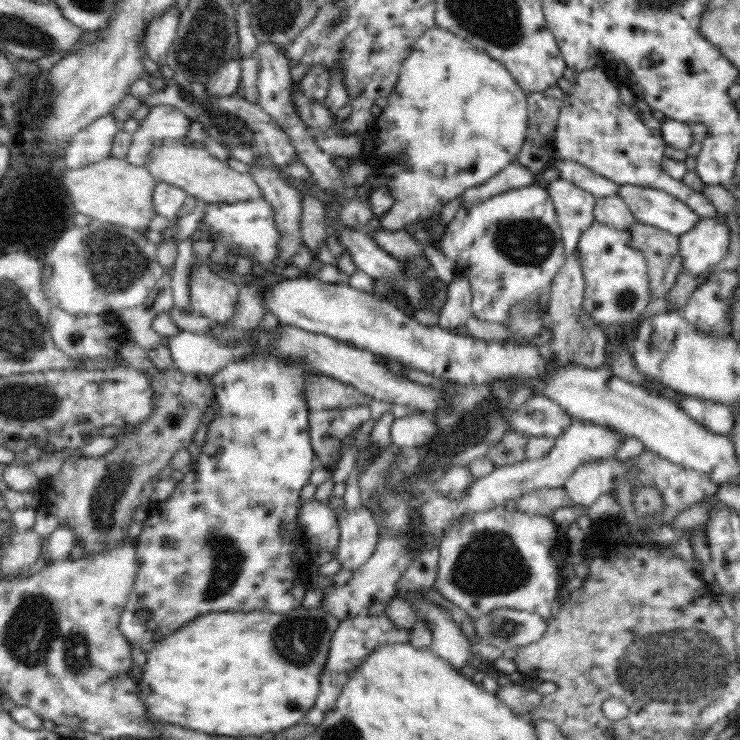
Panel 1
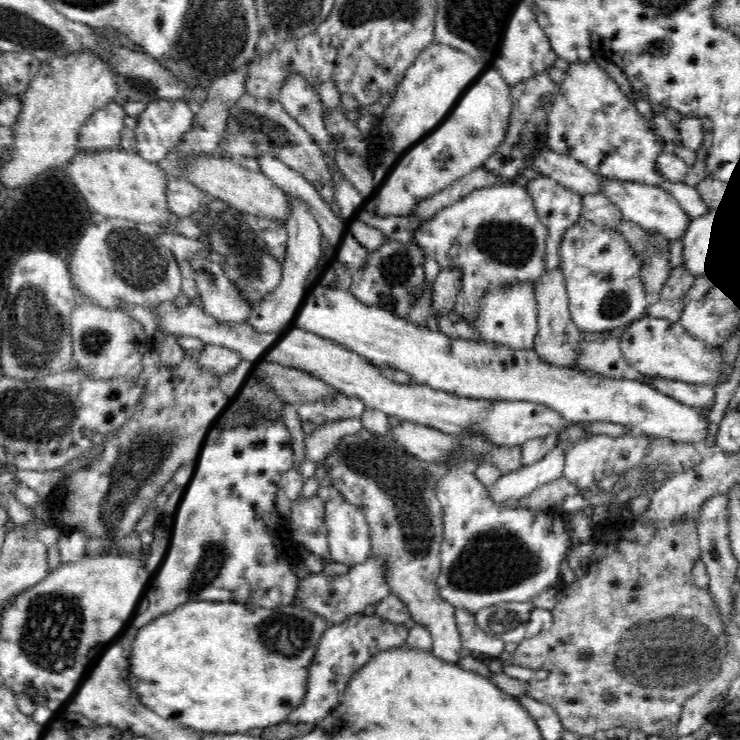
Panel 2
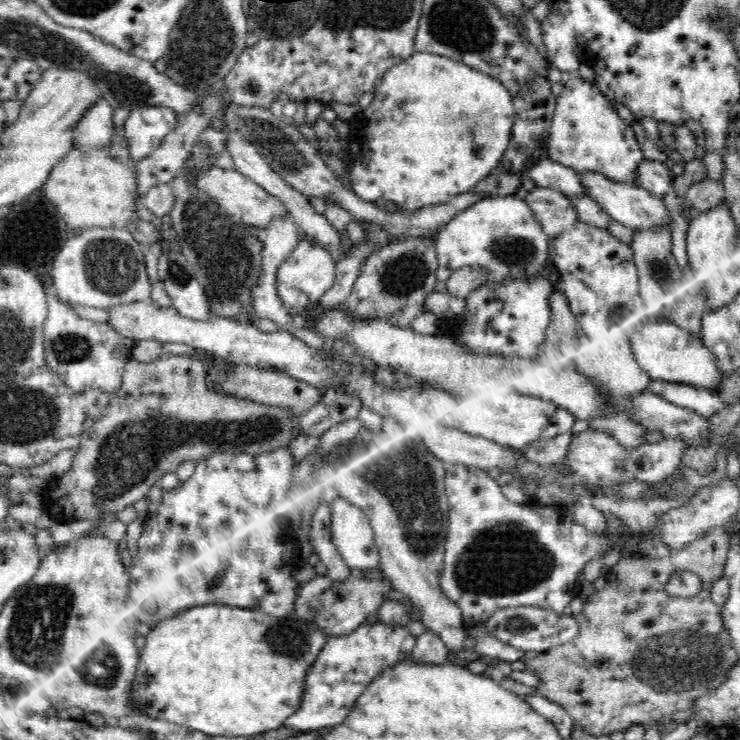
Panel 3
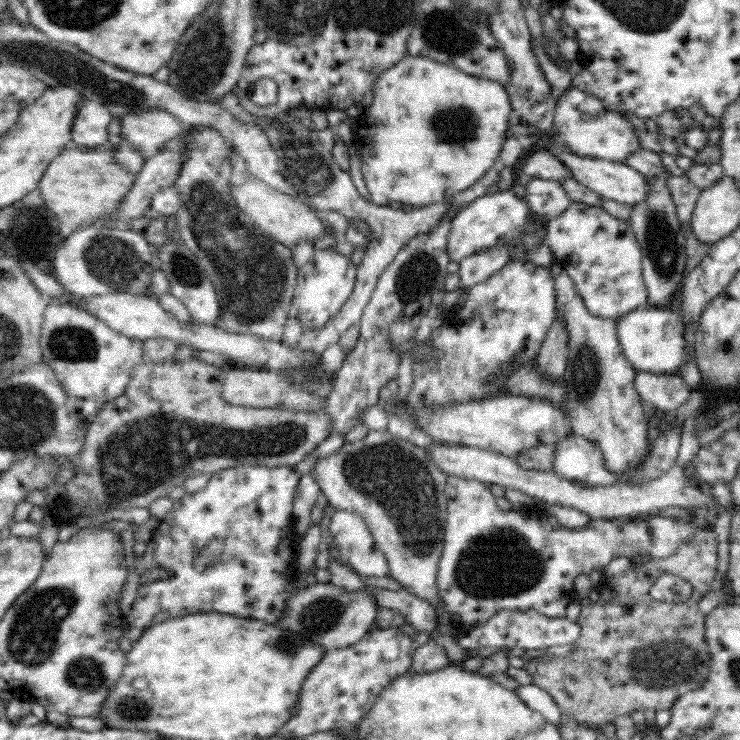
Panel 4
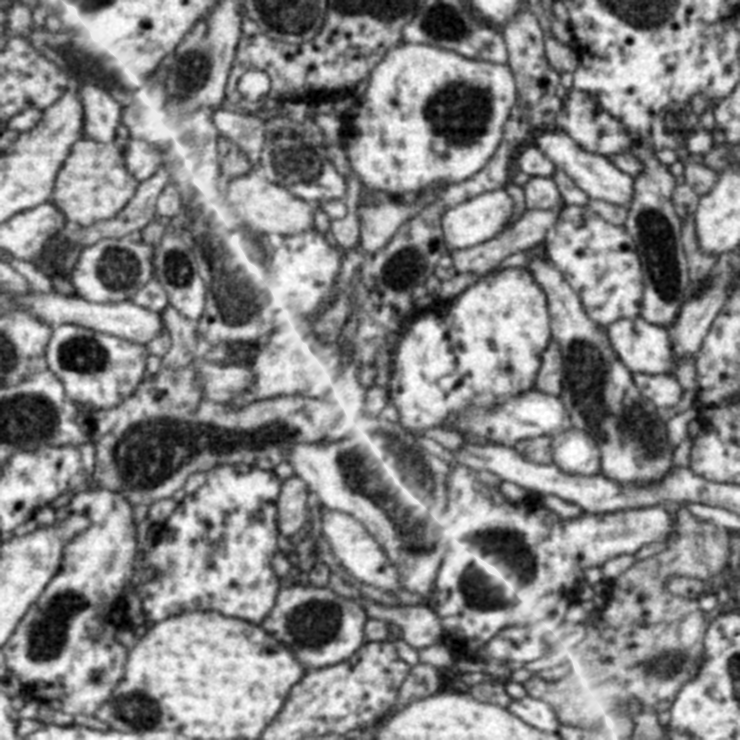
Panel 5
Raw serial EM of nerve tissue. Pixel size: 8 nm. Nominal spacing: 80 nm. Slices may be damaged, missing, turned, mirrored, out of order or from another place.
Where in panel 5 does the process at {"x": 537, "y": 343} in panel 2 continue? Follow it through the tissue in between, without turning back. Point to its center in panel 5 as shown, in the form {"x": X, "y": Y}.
{"x": 551, "y": 377}

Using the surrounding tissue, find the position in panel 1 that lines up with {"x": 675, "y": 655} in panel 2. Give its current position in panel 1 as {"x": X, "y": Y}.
{"x": 682, "y": 670}

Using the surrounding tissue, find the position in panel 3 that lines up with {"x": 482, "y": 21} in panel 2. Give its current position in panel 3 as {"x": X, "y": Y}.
{"x": 462, "y": 23}

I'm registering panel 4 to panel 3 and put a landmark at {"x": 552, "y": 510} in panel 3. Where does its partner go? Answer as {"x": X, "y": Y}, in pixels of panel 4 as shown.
{"x": 542, "y": 516}

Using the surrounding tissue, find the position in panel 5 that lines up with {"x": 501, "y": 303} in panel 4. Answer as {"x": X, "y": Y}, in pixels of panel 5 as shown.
{"x": 497, "y": 303}

